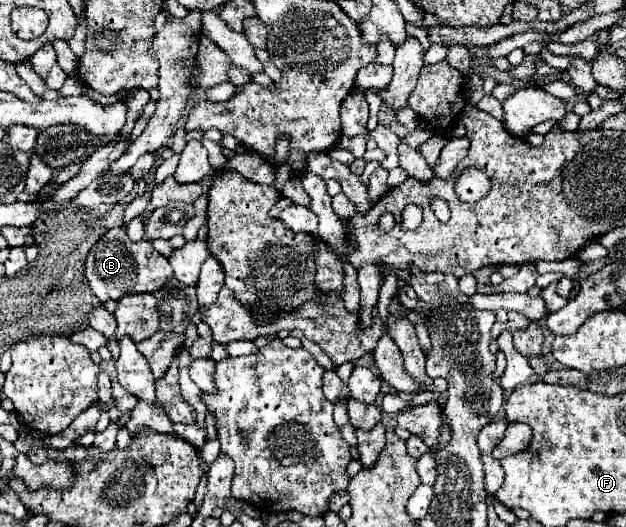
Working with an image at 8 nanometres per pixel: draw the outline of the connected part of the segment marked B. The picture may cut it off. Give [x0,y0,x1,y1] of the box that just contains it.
[84,227,172,303]

